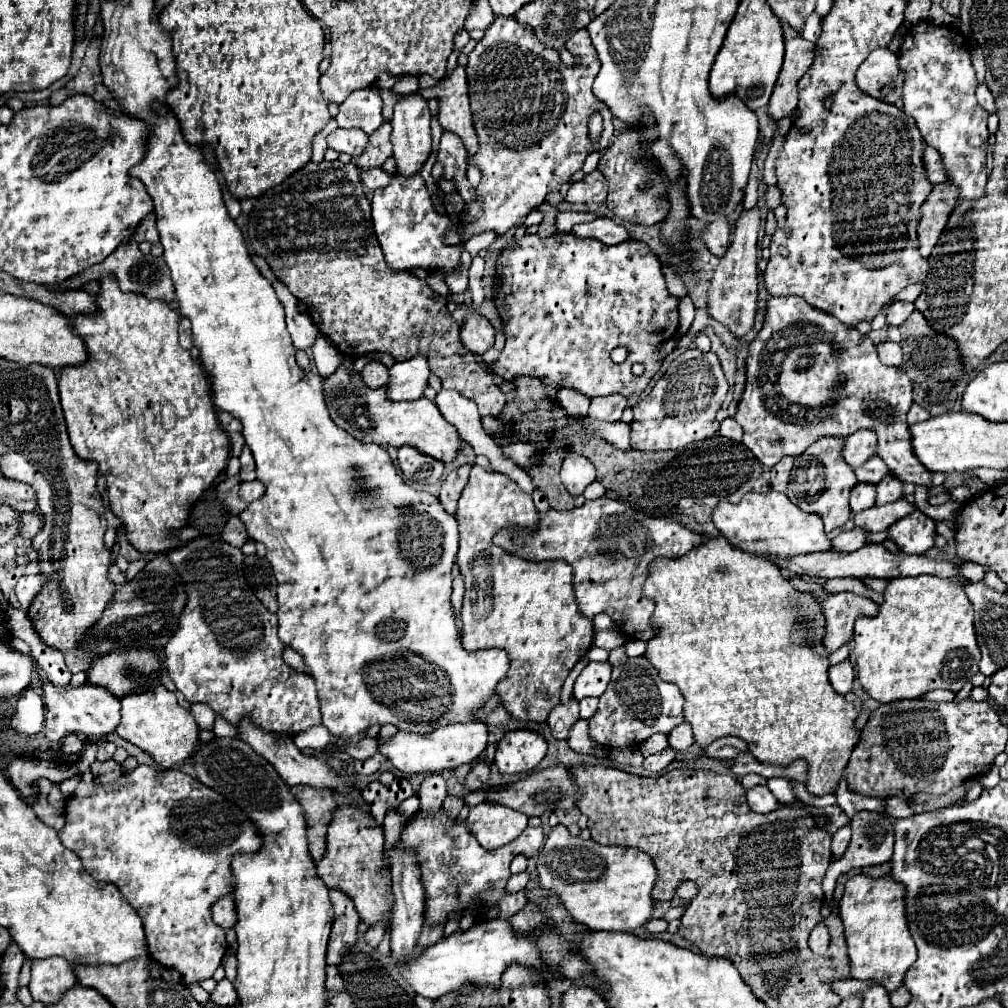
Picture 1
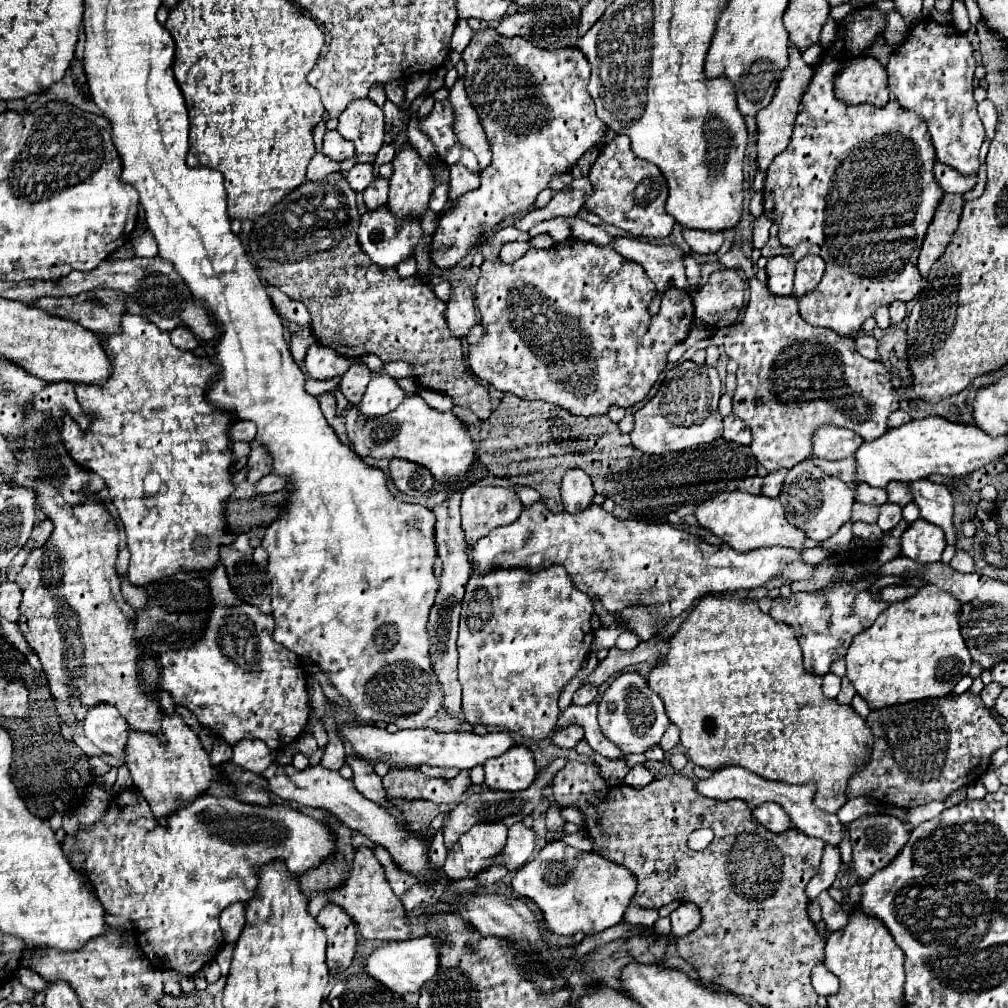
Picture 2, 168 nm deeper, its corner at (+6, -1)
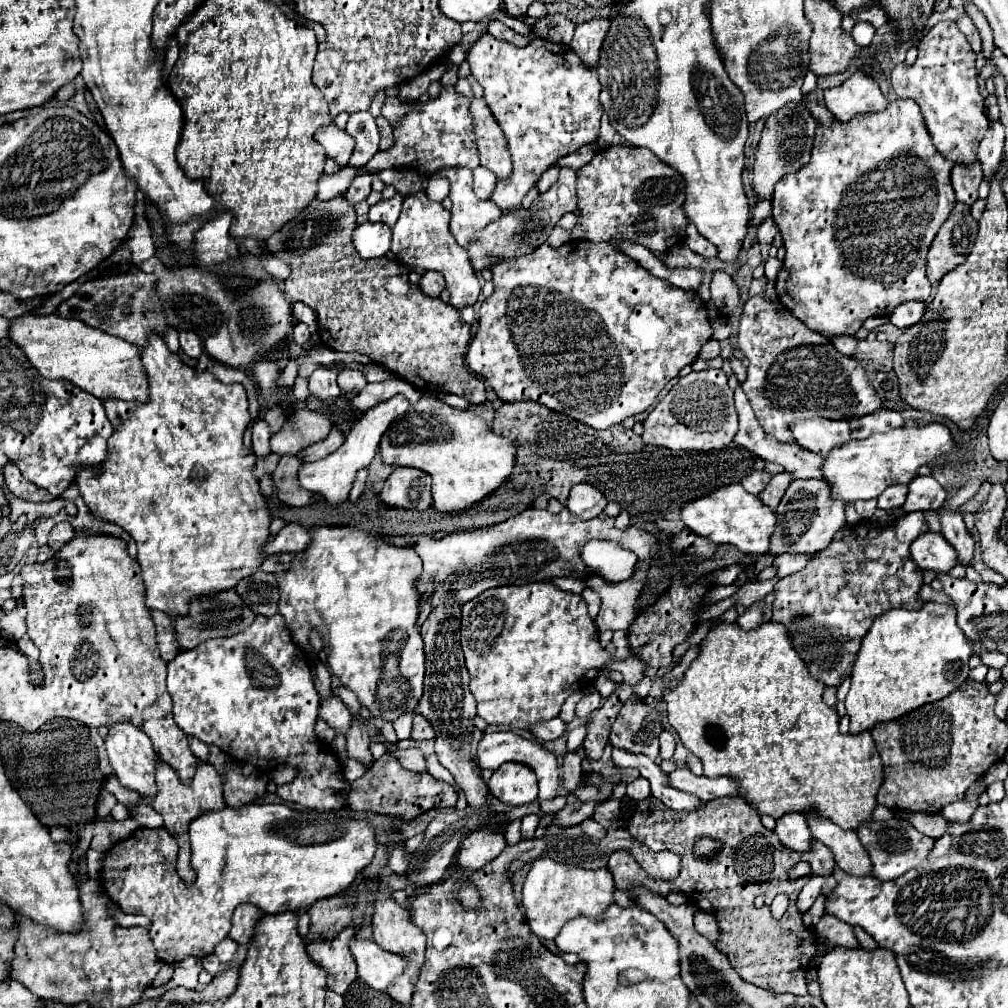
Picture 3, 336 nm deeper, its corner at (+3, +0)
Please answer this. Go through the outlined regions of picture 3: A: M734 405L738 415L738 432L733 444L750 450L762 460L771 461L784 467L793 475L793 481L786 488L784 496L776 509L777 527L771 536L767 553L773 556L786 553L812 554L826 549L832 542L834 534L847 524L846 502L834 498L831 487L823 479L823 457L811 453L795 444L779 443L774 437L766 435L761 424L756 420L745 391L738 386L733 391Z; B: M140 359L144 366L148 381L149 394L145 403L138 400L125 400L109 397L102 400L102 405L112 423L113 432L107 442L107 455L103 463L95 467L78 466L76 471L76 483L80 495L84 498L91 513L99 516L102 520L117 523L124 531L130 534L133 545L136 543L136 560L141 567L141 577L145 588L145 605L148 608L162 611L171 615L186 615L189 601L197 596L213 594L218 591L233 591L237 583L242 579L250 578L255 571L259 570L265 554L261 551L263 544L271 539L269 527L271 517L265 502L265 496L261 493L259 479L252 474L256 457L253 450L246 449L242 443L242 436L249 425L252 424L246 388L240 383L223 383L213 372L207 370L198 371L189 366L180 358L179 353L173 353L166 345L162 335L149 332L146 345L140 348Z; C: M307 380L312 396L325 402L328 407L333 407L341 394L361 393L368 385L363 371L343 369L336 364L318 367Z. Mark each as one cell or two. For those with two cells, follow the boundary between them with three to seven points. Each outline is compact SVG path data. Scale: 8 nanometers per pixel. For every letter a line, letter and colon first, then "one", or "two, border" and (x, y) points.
A: two, border (793, 478), (808, 478), (822, 478)
B: one
C: two, border (344, 370), (336, 378), (341, 393)

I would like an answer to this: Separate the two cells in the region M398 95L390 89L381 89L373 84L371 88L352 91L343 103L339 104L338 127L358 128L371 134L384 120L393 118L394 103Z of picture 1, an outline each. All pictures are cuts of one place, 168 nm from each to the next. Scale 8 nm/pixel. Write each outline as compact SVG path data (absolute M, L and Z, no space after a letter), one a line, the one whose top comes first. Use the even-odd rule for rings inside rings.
M373 84L371 89L377 91L379 96L381 96L383 101L382 115L384 120L391 120L393 118L394 103L398 101L398 95L390 89L381 89L376 84Z
M356 89L343 103L339 104L338 127L344 129L358 128L371 134L380 127L383 101L374 89Z

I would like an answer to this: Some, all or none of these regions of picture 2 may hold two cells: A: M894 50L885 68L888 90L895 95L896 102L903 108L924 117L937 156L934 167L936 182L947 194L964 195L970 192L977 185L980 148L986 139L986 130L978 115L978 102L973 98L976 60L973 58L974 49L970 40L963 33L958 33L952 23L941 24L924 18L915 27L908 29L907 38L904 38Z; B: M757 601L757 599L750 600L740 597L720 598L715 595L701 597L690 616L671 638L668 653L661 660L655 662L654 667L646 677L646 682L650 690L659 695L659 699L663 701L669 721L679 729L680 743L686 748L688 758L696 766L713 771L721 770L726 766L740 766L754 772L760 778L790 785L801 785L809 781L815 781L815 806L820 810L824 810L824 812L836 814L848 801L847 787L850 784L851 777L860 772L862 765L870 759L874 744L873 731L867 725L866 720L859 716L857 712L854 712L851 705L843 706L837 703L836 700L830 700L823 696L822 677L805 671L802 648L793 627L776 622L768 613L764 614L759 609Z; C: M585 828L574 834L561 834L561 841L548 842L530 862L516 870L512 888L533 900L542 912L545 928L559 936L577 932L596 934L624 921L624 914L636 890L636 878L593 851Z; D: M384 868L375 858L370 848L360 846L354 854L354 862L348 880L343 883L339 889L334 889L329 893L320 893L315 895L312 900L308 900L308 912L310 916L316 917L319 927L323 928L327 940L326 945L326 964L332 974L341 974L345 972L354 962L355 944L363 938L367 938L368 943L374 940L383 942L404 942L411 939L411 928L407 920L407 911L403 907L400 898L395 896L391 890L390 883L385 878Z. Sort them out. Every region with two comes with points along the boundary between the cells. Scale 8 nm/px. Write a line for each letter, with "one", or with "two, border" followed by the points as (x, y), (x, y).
A: two, border (937, 161), (953, 167), (964, 174), (976, 173)
B: one
C: two, border (561, 841), (581, 851), (592, 851)
D: two, border (316, 917), (318, 912), (328, 902), (332, 902), (340, 906), (353, 921), (359, 938)

